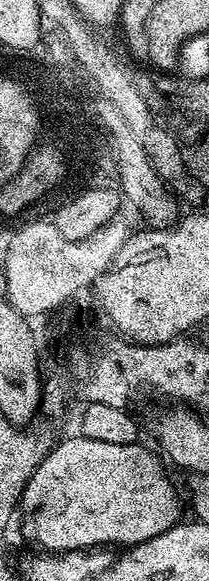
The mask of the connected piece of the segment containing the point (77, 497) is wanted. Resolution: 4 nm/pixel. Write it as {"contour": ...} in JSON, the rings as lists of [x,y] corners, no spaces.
{"contour":[[[84,436],[77,438],[65,438],[56,443],[50,450],[46,458],[33,469],[31,480],[25,482],[25,487],[21,490],[21,501],[19,503],[19,522],[21,518],[21,530],[25,533],[25,538],[29,542],[34,542],[34,547],[45,552],[60,552],[63,550],[87,550],[90,548],[109,548],[112,542],[120,548],[128,548],[137,545],[138,542],[146,542],[163,532],[167,532],[176,526],[181,514],[181,498],[177,495],[175,487],[169,483],[169,478],[165,475],[165,470],[161,467],[162,459],[152,454],[149,450],[144,450],[141,444],[132,442],[131,444],[103,444],[103,440],[91,440]]]}

